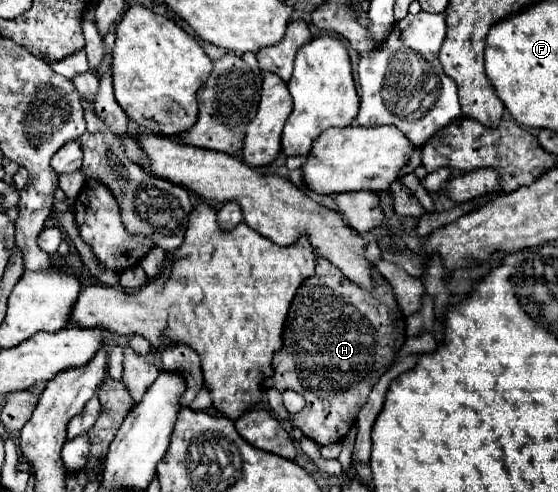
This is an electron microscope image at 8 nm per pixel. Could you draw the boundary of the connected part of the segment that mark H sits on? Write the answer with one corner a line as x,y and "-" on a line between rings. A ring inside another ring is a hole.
325,257
317,259
317,273
301,283
297,295
289,307
289,319
283,329
283,347
275,351
273,375
263,379
265,387
275,387
279,391
293,389
307,401
303,411
293,415
293,423
303,431
305,437
313,439
317,445
339,443
349,427
355,423
359,409
367,403
373,385
379,381
383,371
391,365
395,353
405,341
405,315
401,313
391,285
373,267
371,271
373,287
365,289
349,281
339,267
335,267

